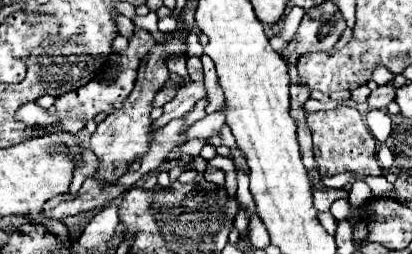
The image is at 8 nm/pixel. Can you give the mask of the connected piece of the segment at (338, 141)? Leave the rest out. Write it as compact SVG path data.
M341 104L333 110L319 110L313 114L307 114L307 124L313 134L315 158L317 158L321 176L335 176L343 172L351 172L355 176L369 176L369 174L379 176L381 174L381 166L377 160L377 150L375 150L375 138L369 132L357 108Z

